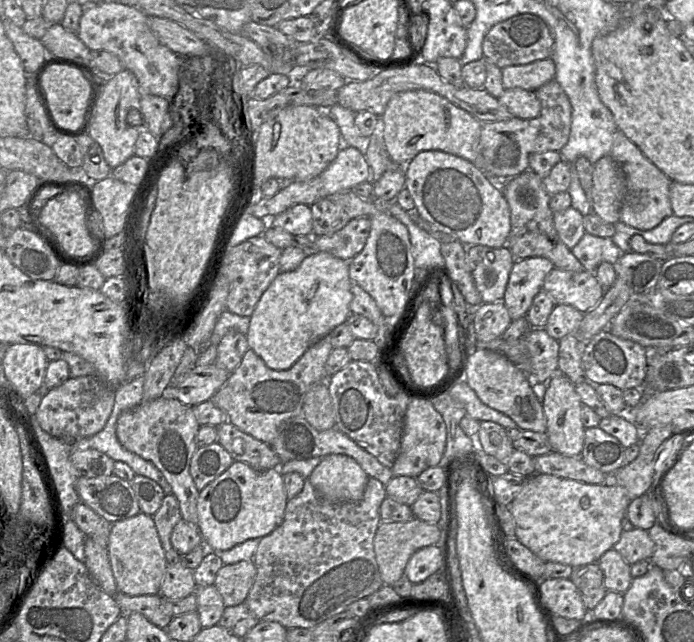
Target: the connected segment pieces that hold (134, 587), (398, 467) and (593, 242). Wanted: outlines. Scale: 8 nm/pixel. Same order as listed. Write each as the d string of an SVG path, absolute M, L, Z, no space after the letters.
M139 513L111 524L108 555L118 591L131 596L160 594L167 561L153 516Z
M414 396L410 401L404 417L400 449L391 471L394 476L417 478L423 471L440 464L446 446L446 425L440 413L431 401Z
M587 232L571 249L571 252L586 271L593 273L601 262L615 265L623 254L611 238L598 237Z

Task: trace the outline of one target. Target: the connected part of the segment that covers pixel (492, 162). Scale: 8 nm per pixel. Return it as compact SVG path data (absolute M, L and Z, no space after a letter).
M551 80L535 91L540 103L540 114L532 119L512 117L508 120L482 123L478 156L473 163L497 184L505 182L529 169L531 154L560 151L568 142L572 106L569 97L555 80Z

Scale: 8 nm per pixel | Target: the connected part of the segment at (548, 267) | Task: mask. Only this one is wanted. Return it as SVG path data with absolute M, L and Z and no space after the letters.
M544 257L514 262L503 297L511 320L526 317L533 298L542 289L545 277L553 268L553 263Z

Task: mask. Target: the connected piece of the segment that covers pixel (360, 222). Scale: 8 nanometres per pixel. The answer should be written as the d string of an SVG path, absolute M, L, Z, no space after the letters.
M354 218L330 236L312 236L311 249L302 250L307 256L317 252L327 252L337 258L350 261L364 248L370 229L370 218Z

